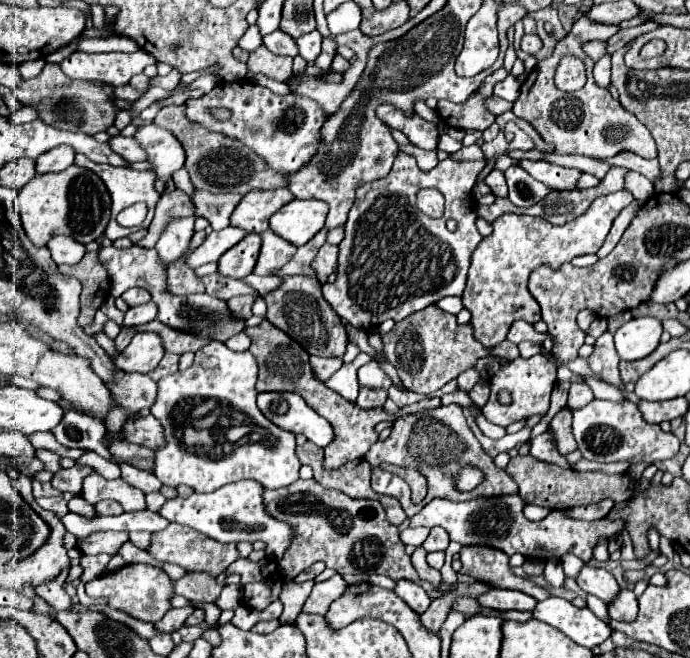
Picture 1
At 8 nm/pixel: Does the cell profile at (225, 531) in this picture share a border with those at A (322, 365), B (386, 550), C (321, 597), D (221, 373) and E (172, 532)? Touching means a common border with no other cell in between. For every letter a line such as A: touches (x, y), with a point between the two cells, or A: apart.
A: apart
B: touches (278, 520)
C: apart
D: touches (232, 482)
E: touches (202, 533)

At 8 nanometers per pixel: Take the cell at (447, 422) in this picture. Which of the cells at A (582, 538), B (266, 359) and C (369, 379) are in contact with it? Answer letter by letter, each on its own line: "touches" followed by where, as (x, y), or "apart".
A: touches (484, 496)
B: touches (419, 412)
C: apart

